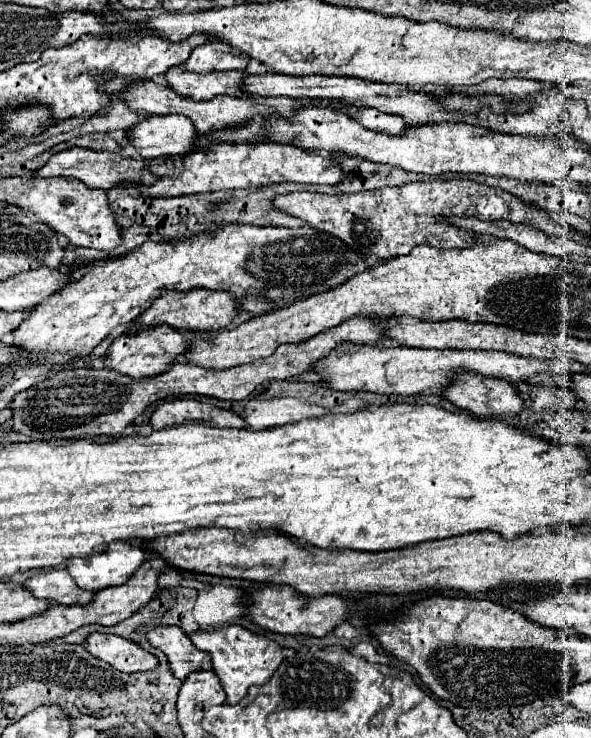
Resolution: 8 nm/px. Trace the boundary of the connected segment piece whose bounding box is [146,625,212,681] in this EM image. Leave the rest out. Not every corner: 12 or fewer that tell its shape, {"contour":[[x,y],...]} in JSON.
{"contour":[[154,627],[148,641],[166,653],[176,677],[212,669],[180,627]]}

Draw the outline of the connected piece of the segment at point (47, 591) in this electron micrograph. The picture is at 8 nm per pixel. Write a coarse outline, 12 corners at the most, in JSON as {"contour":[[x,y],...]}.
{"contour":[[66,569],[34,575],[24,585],[38,599],[86,605],[78,589]]}

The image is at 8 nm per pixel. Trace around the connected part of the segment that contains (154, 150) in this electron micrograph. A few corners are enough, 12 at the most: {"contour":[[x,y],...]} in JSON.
{"contour":[[150,115],[128,131],[144,159],[194,149],[184,115]]}

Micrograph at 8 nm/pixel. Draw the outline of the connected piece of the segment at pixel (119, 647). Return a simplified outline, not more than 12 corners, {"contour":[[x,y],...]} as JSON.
{"contour":[[92,633],[86,649],[122,673],[152,671],[158,659],[140,645]]}

